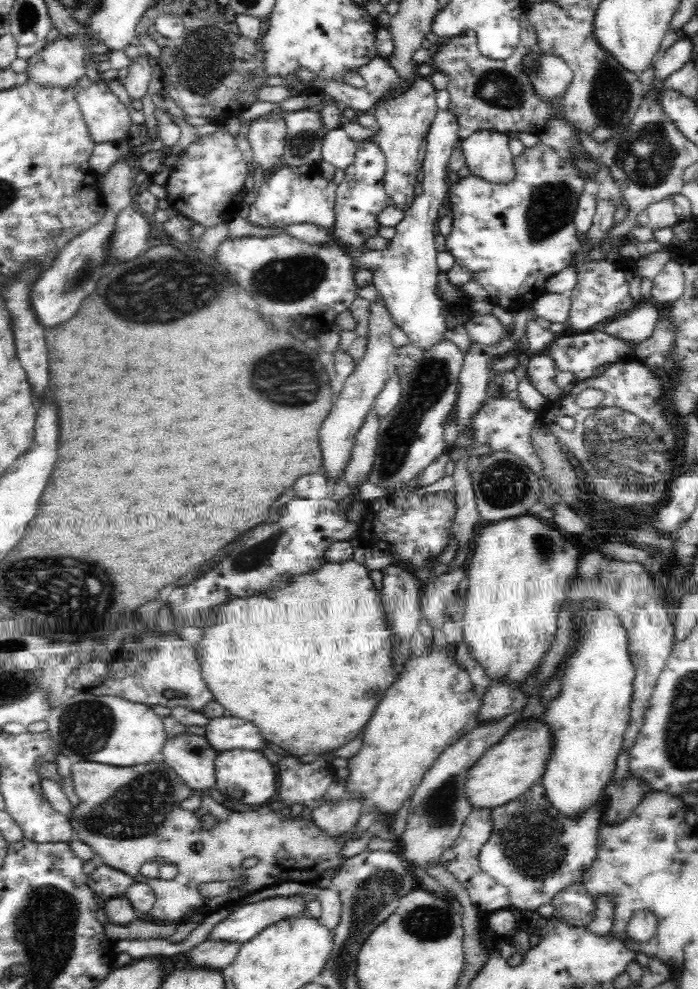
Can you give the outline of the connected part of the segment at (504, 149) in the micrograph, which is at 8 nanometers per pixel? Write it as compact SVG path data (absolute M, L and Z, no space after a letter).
M477 131L460 142L471 174L496 184L514 180L515 159L508 147L510 136L507 133Z

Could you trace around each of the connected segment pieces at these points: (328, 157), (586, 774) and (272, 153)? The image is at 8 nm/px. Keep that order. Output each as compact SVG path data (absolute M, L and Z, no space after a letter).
M336 128L325 134L322 159L336 169L346 171L354 163L357 146L358 142L351 140L344 128Z
M597 611L592 612L583 626L583 636L585 638L579 643L579 646L576 648L576 651L566 659L567 670L562 678L560 684L560 694L548 704L548 708L544 709L544 714L540 717L540 721L550 729L553 738L553 750L546 762L546 772L540 780L540 784L543 786L543 792L545 792L548 802L559 811L559 813L564 816L580 816L584 814L588 808L596 806L602 798L606 800L606 788L610 786L611 783L614 783L613 776L614 770L616 770L616 758L621 754L621 749L624 745L624 734L626 732L628 723L629 723L629 714L631 713L631 698L632 691L634 686L634 678L636 678L636 672L634 671L634 666L630 662L630 655L628 654L628 630L622 627L622 621L618 619L616 612L612 611Z
M273 111L269 115L254 119L250 122L250 132L247 135L254 162L269 171L283 159L286 144L286 124L283 112Z

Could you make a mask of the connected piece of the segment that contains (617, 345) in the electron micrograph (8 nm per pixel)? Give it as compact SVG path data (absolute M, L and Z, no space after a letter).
M598 328L588 331L586 334L559 337L550 343L546 353L552 357L558 372L566 372L566 370L572 372L576 378L575 382L577 382L592 377L594 368L598 368L598 366L614 364L620 361L634 348L635 346L631 346L631 344L619 338L608 336L603 330Z

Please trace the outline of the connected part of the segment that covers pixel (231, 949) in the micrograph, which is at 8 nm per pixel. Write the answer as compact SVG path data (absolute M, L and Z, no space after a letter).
M207 938L185 953L185 966L212 967L222 971L236 958L240 946L240 943L224 940L210 941Z

